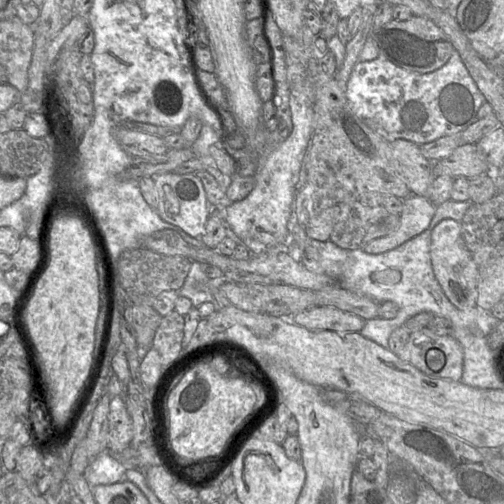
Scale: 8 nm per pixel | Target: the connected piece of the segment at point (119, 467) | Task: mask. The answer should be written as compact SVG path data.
M107 452L98 455L87 467L84 477L91 487L127 481L127 468Z

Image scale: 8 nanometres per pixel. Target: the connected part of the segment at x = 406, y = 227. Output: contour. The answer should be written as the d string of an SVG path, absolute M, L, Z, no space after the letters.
M410 194L403 200L398 228L390 235L371 241L363 250L382 254L418 236L429 227L435 207L427 197Z

